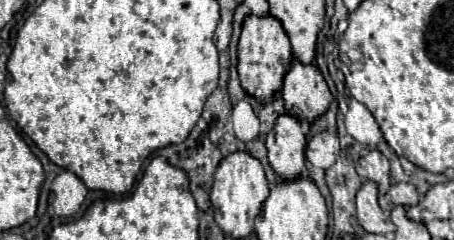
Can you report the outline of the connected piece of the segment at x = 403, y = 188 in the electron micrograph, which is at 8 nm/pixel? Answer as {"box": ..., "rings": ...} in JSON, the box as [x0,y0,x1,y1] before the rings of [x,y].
{"box":[388,183,418,207],"rings":[[[394,183],[388,191],[388,201],[392,205],[410,207],[410,205],[418,203],[418,191],[412,183]]]}

